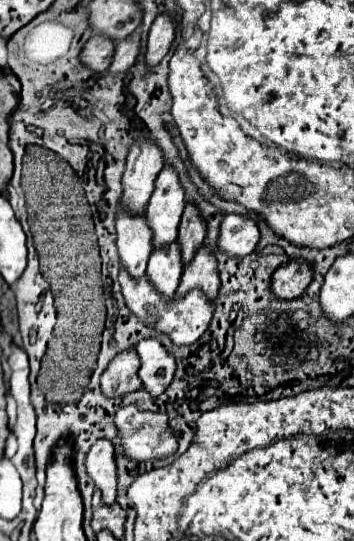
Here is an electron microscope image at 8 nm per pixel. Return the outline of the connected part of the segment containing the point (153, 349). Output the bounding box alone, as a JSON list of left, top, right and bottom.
[136,338,176,396]

